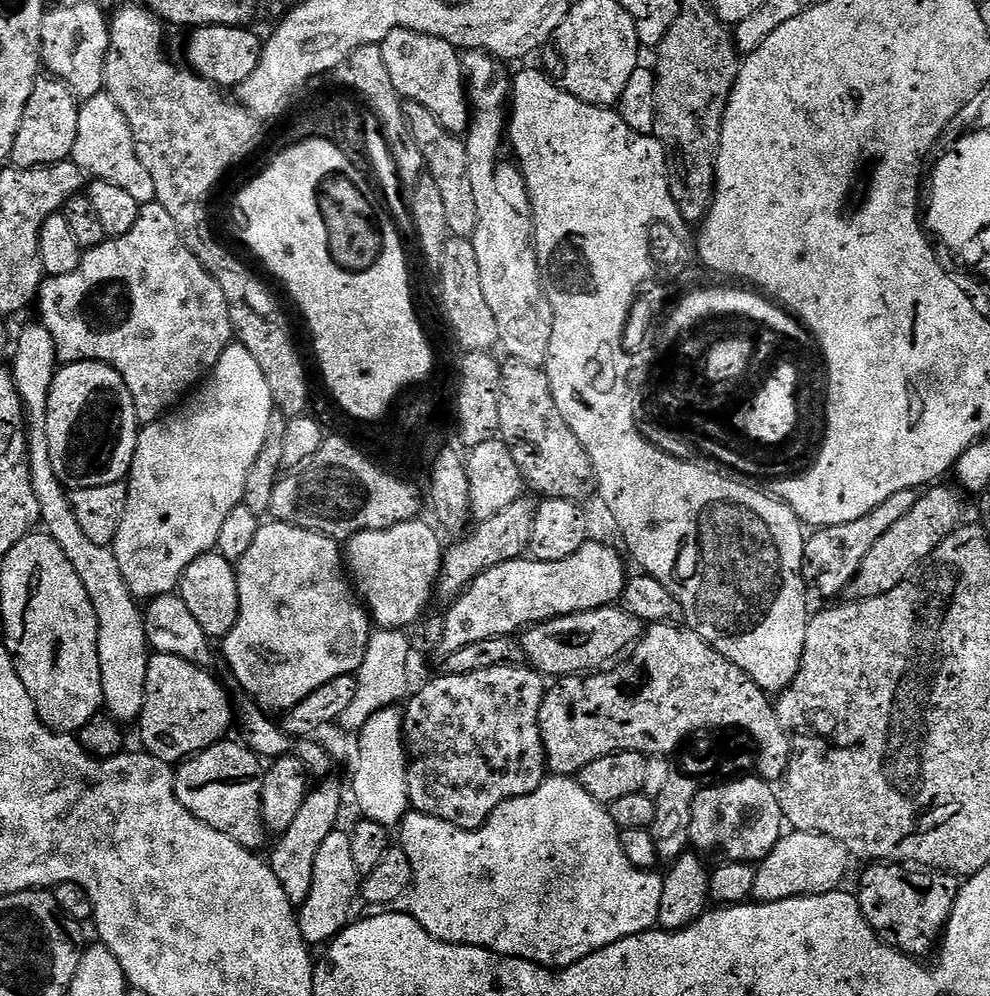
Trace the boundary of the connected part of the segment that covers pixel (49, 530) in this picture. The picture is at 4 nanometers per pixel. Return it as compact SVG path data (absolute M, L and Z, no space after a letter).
M39 322L26 325L21 330L20 337L17 340L15 337L14 355L11 360L10 371L20 400L24 403L30 478L34 494L38 497L43 531L51 536L54 542L58 542L62 554L70 558L70 566L74 566L74 574L82 578L82 586L86 586L90 606L94 606L94 614L98 618L98 666L102 674L103 707L107 715L121 722L139 721L146 702L146 670L150 659L144 612L136 597L130 594L130 586L126 586L126 578L122 578L118 558L111 548L103 548L95 542L90 542L90 537L83 532L82 526L78 526L78 517L74 514L69 489L64 487L58 474L54 474L54 466L50 462L46 430L48 395L58 371L56 347L54 338L50 338L50 330L46 330Z

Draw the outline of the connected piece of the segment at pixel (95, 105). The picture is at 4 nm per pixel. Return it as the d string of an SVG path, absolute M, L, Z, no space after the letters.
M107 91L81 103L78 114L78 138L74 141L70 159L89 177L122 186L122 190L128 191L134 202L141 206L151 204L156 199L154 178L150 170L142 166L142 158L138 158L130 122L118 106L118 102L114 102L114 98L108 95Z

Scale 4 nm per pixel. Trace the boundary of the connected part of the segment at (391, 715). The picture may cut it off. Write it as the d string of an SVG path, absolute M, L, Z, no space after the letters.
M399 707L378 710L376 714L358 731L360 745L356 748L356 773L352 776L352 792L356 795L356 804L360 807L359 815L366 820L373 820L391 829L399 825L408 815L408 762L409 754L404 742L404 714Z

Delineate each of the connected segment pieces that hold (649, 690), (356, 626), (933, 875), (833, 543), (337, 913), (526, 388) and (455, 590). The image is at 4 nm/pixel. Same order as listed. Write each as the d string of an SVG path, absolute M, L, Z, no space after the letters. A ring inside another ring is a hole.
M676 622L671 624L647 625L644 635L636 641L634 647L631 649L630 655L623 662L620 662L625 662L625 664L617 663L607 670L597 670L591 674L565 676L557 679L555 683L553 683L556 684L553 688L551 685L551 687L545 691L542 710L540 711L540 733L542 734L542 742L544 743L544 753L548 759L548 772L551 773L551 775L575 777L583 768L590 766L590 762L594 762L598 758L609 756L615 752L642 752L647 757L668 756L672 754L672 751L674 751L680 743L683 745L685 741L692 738L687 738L687 736L692 736L695 732L704 732L707 728L741 728L742 731L749 732L749 734L752 735L753 741L751 740L751 743L758 753L755 771L758 773L760 779L769 782L783 781L786 770L790 766L790 758L792 757L792 738L778 718L773 697L765 692L763 688L760 688L758 682L754 682L754 678L750 678L741 668L734 666L734 662L730 662L721 652L711 648L698 633L692 631L692 629L687 626L681 626L681 628L679 628L680 626L681 625Z
M261 523L250 550L246 550L246 558L235 565L235 570L238 622L234 622L234 630L223 637L224 656L237 682L248 691L245 693L265 712L288 712L298 706L302 698L314 694L318 686L358 672L374 624L346 571L341 545L333 537L293 524Z
M872 862L865 868L868 869L860 880L858 899L866 922L884 943L895 948L896 951L904 952L913 958L924 958L928 951L931 953L939 945L944 930L948 927L948 919L952 917L956 896L960 893L961 877L951 872L921 870L916 866L887 862Z
M917 489L898 490L898 494L890 494L882 506L874 506L870 514L862 514L862 518L854 518L854 522L815 529L804 541L804 579L809 589L824 596L847 593L848 583L858 574L866 554L870 554L870 549L878 543L882 534L886 534L886 530L890 530L890 526L902 522L902 518L914 510L917 499Z
M335 830L328 834L315 855L310 894L307 895L305 904L298 908L300 933L309 946L327 945L342 929L348 927L354 916L352 907L356 900L358 904L361 883L362 873L358 866L354 866L354 853L350 850L348 832Z
M511 358L501 363L498 436L514 456L525 485L533 488L537 497L584 502L591 492L593 495L596 478L592 475L590 454L586 454L582 442L574 438L574 430L566 426L566 418L558 414L543 367Z
M520 495L506 510L479 521L471 531L452 542L449 548L447 545L443 549L434 589L437 597L441 596L445 602L455 600L472 585L474 578L486 574L486 570L494 570L494 566L502 566L502 562L521 559L531 549L538 504L535 499L532 501L527 498L527 495Z

